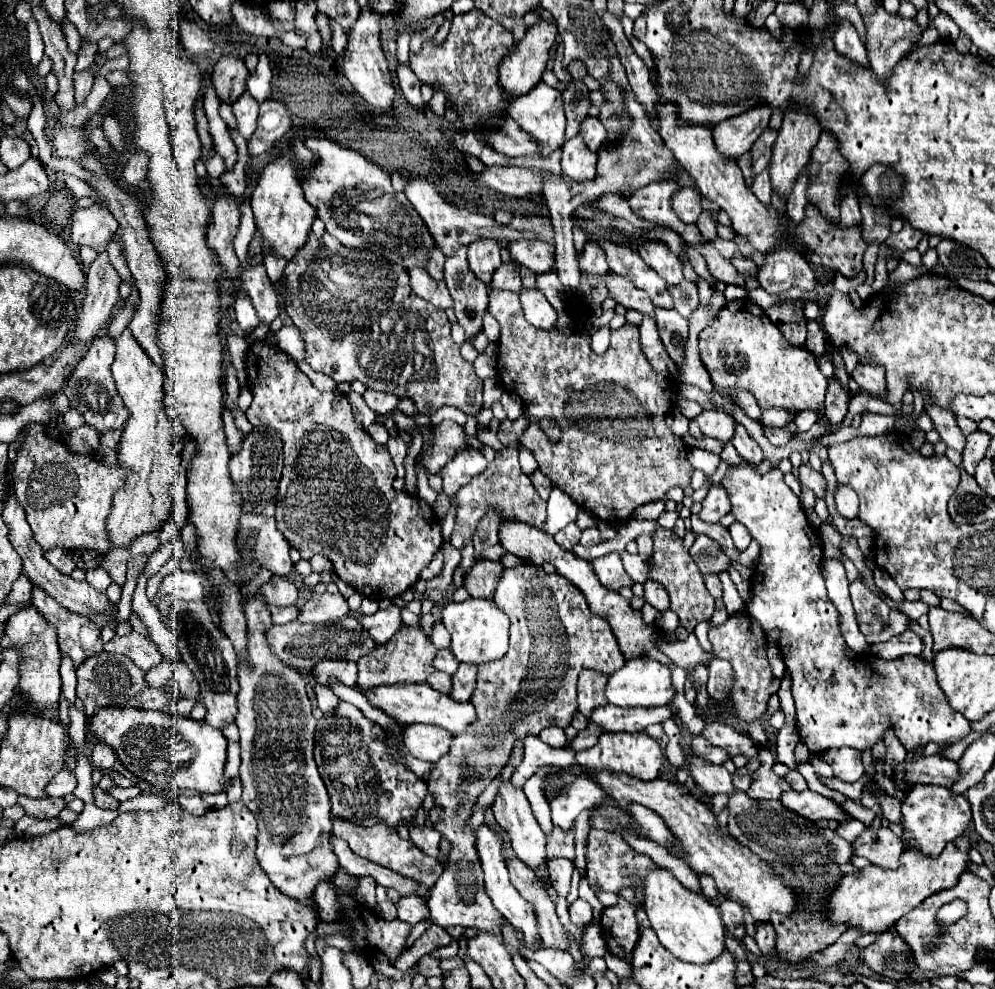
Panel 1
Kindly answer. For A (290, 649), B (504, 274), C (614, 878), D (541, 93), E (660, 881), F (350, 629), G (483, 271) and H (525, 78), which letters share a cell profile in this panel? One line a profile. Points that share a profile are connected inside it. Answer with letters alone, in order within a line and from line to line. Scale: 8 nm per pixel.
A F
B
C
D
E
G
H

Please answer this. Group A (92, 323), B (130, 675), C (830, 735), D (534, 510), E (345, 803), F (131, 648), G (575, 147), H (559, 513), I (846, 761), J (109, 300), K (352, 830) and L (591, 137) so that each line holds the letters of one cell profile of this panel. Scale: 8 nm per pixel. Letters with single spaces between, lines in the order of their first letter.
A J
B
C
D
E
F
G
H
I
K
L

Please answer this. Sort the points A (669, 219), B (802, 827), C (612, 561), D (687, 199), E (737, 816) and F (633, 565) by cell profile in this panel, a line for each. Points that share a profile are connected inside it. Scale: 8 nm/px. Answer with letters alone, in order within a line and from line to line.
A
B E
C
D
F

